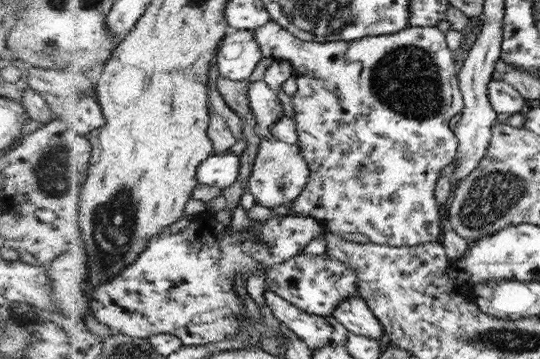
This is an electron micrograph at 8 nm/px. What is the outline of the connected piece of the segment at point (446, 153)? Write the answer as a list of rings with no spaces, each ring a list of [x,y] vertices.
[[[273,20],[254,32],[255,38],[260,41],[265,58],[289,60],[293,63],[300,86],[299,92],[292,97],[292,100],[300,136],[298,144],[303,156],[310,164],[312,177],[307,190],[291,206],[292,212],[295,212],[294,215],[315,218],[327,233],[333,235],[341,236],[349,233],[365,235],[373,244],[411,247],[427,244],[427,242],[437,242],[437,236],[441,232],[441,216],[439,216],[439,204],[435,196],[436,182],[442,177],[441,172],[445,172],[445,168],[453,164],[453,156],[457,152],[457,136],[449,128],[449,120],[463,110],[463,98],[459,92],[460,86],[457,86],[457,72],[455,72],[456,58],[453,58],[453,52],[445,44],[443,31],[437,26],[408,26],[403,31],[390,35],[367,36],[357,40],[309,42]]]

